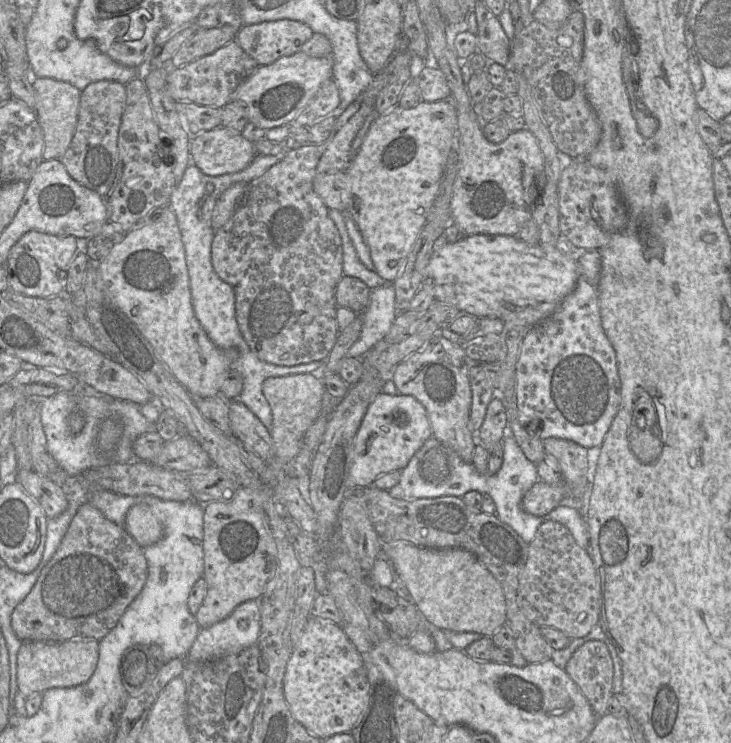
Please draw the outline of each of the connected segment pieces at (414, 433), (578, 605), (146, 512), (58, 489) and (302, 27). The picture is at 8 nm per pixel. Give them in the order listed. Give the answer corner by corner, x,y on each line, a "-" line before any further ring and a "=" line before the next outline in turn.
379,393
368,406
354,438
347,489
370,487
379,476
401,471
430,437
432,429
428,413
417,399
411,395
=
548,521
529,543
528,557
519,575
517,603
537,626
556,628
570,639
586,636
599,623
601,587
589,551
582,549
561,523
=
145,504
130,508
123,527
143,549
157,543
164,534
163,525
=
17,470
13,481
39,504
48,520
67,510
68,501
63,488
50,478
43,477
33,470
=
279,19
243,25
235,40
259,66
263,66
299,52
312,35
312,29
303,22

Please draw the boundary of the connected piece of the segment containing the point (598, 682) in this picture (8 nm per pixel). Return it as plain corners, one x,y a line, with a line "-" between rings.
600,640
586,641
572,654
564,670
586,697
593,712
597,716
605,715
609,700
614,695
613,661
605,643

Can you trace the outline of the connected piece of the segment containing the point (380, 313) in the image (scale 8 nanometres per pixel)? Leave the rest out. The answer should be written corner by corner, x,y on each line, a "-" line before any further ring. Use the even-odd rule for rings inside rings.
387,283
373,289
369,303
363,311
360,336
346,356
361,358
366,355
388,334
397,314
393,284

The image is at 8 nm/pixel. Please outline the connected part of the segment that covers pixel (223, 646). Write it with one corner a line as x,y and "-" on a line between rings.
249,600
240,604
225,619
200,630
187,654
187,660
191,662
213,661
257,644
261,627
260,621
261,613
257,600

